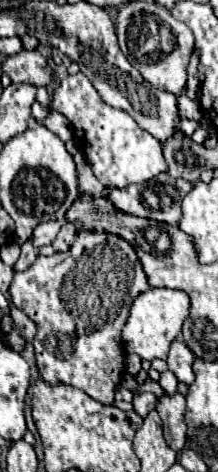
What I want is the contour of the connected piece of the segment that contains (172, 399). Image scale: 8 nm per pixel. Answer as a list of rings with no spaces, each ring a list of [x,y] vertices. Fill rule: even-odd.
[[[148,382],[146,386],[150,392],[154,392],[160,400],[158,400],[158,408],[156,412],[162,418],[162,428],[164,428],[164,438],[166,444],[180,452],[186,444],[186,424],[184,424],[184,410],[186,410],[186,400],[182,394],[174,394],[174,396],[164,396],[162,388],[158,386],[158,382]]]

